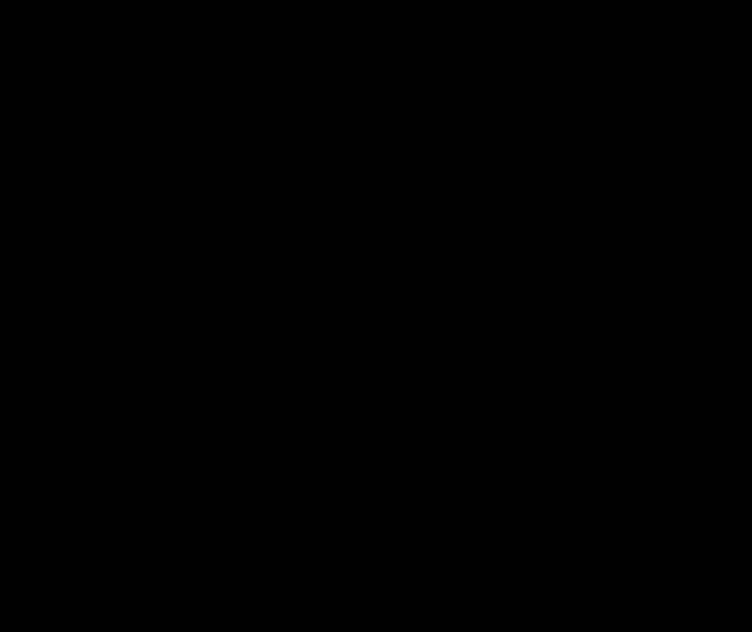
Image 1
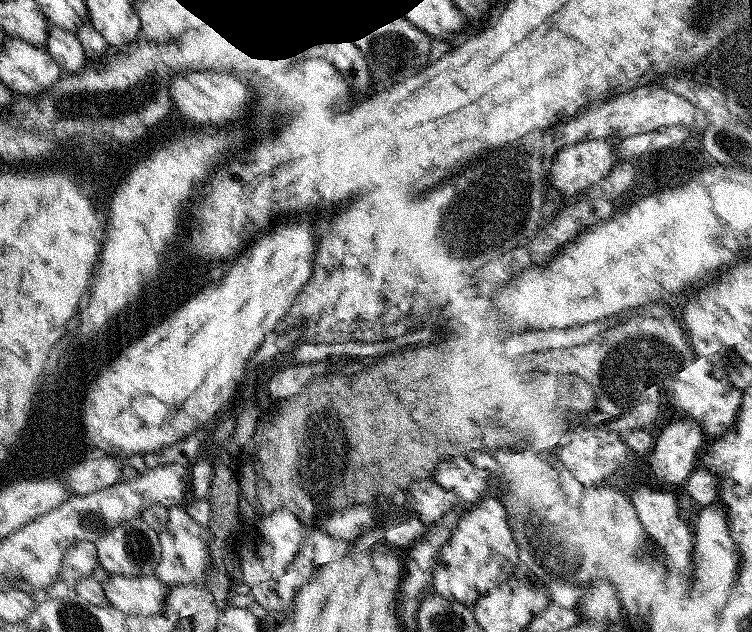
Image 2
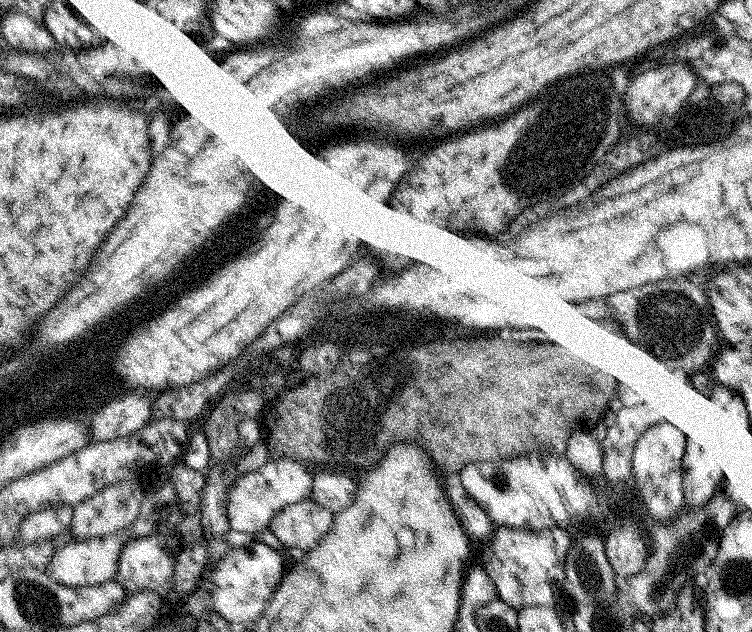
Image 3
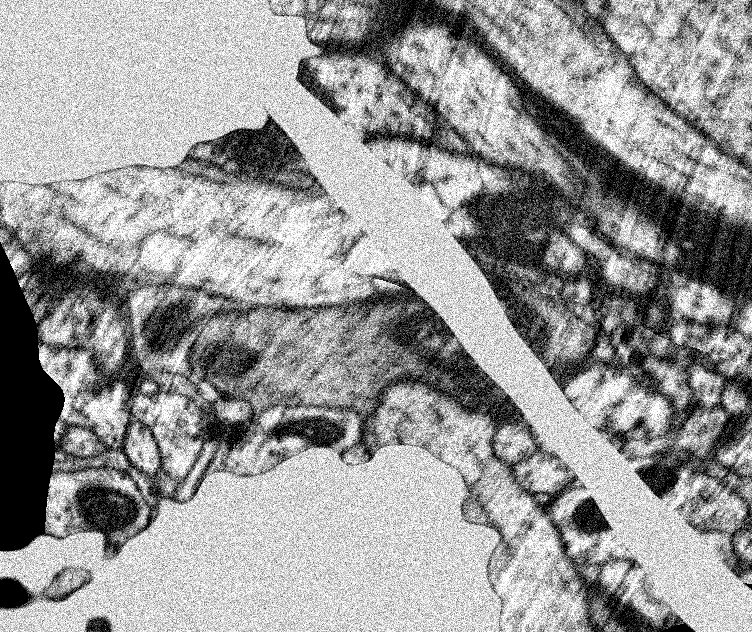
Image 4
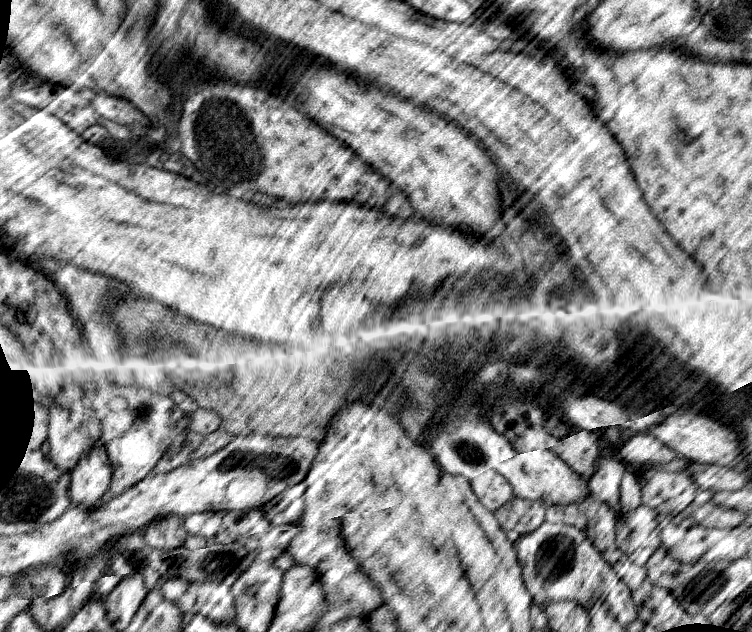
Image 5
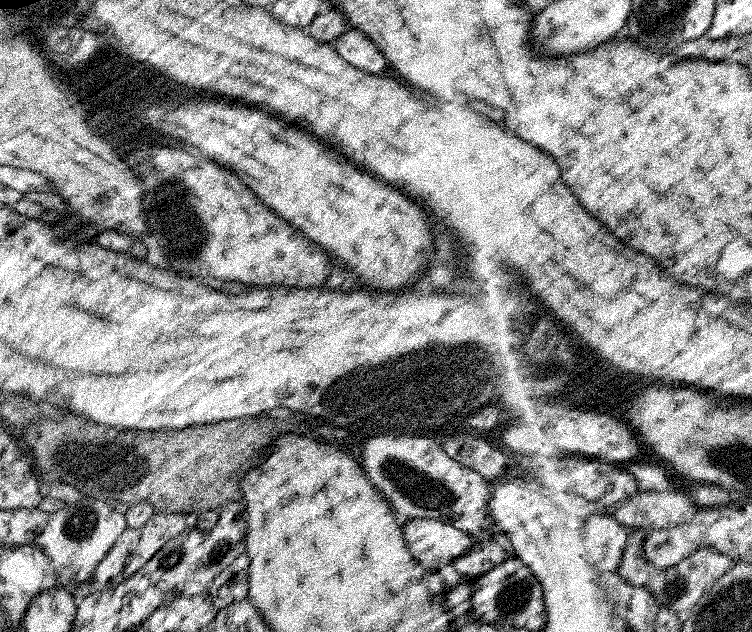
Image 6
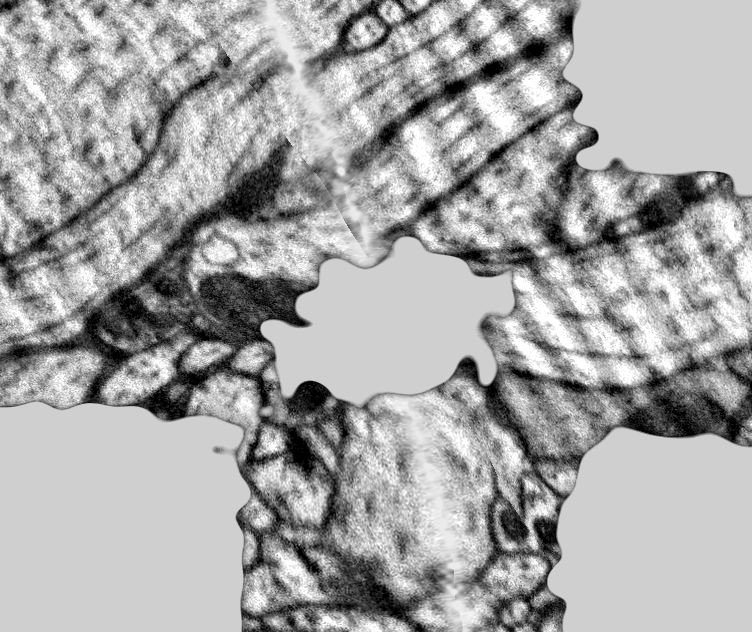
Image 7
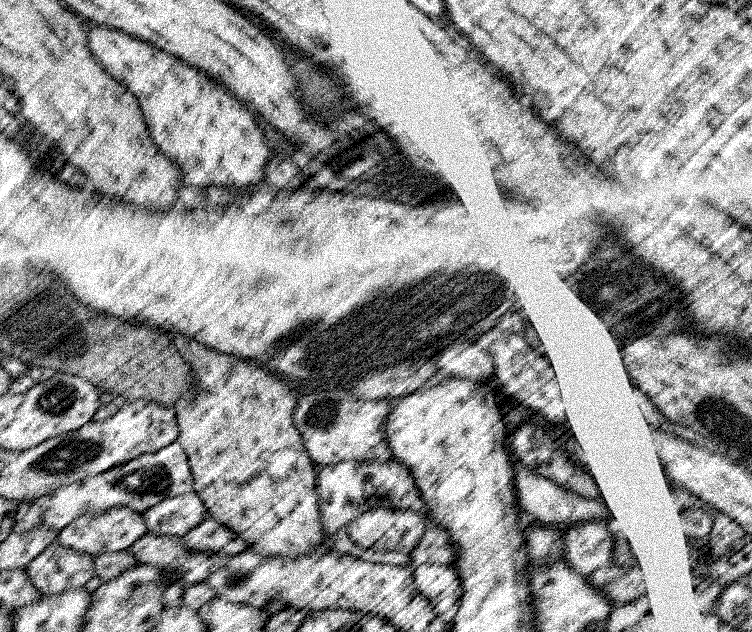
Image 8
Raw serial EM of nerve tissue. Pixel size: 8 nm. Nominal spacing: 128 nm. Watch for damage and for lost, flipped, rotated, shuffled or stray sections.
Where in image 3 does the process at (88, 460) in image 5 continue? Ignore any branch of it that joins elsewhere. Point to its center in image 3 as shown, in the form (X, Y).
(704, 469)

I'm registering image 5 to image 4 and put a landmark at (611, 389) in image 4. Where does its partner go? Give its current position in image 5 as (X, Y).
(528, 463)

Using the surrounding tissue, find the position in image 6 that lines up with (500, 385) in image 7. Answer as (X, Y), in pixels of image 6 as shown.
(239, 427)

